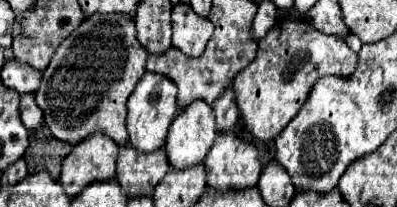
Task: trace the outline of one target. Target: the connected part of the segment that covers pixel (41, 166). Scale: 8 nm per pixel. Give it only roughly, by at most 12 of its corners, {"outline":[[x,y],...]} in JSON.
{"outline":[[53,136],[31,138],[29,172],[47,170],[57,180],[71,144]]}

